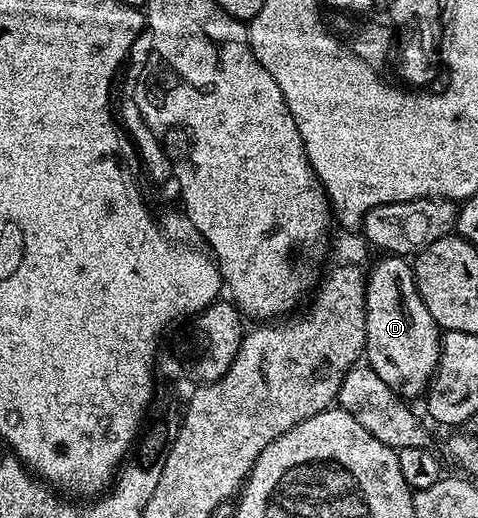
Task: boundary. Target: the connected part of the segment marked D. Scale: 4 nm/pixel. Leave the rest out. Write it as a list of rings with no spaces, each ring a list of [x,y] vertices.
[[[383,256],[383,259],[370,268],[367,274],[367,345],[365,351],[366,365],[389,384],[404,399],[412,400],[418,396],[426,395],[431,384],[431,377],[439,363],[439,343],[441,331],[433,316],[429,316],[429,308],[425,308],[425,300],[417,292],[415,283],[415,267],[406,257]]]

